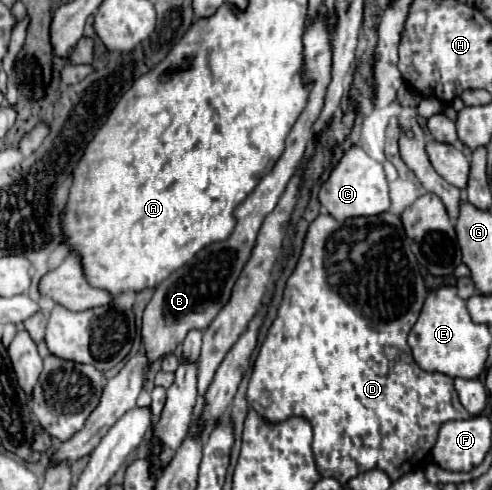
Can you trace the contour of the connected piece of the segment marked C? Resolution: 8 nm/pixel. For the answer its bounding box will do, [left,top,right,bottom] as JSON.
[318,146,390,222]

